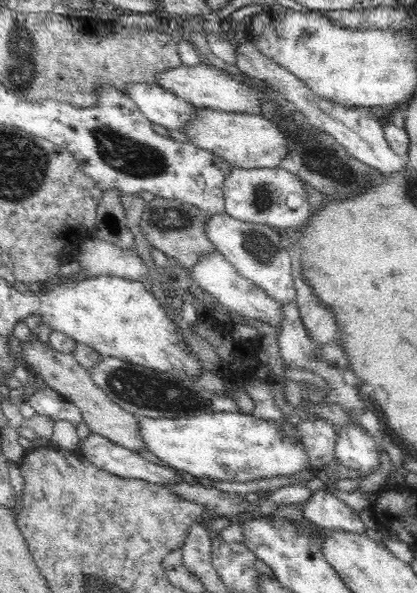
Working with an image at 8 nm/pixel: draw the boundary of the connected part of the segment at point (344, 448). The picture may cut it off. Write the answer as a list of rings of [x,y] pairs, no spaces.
[[[352,421],[336,427],[335,455],[345,467],[359,469],[362,476],[367,476],[379,467],[381,451],[375,447],[374,437]]]

